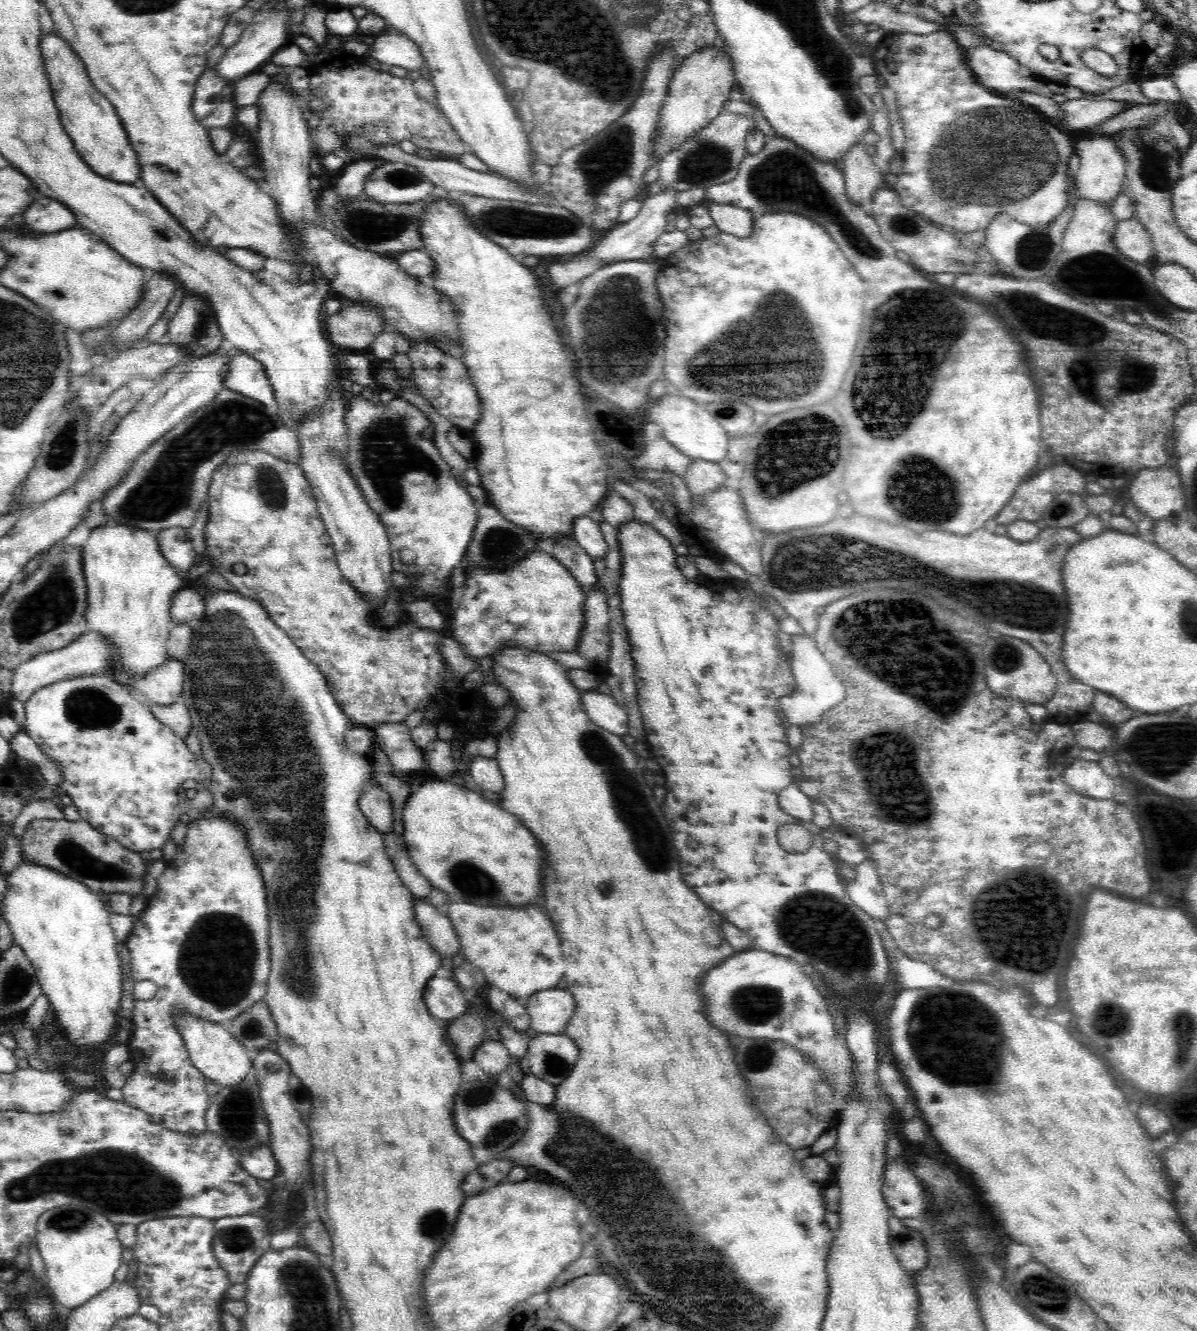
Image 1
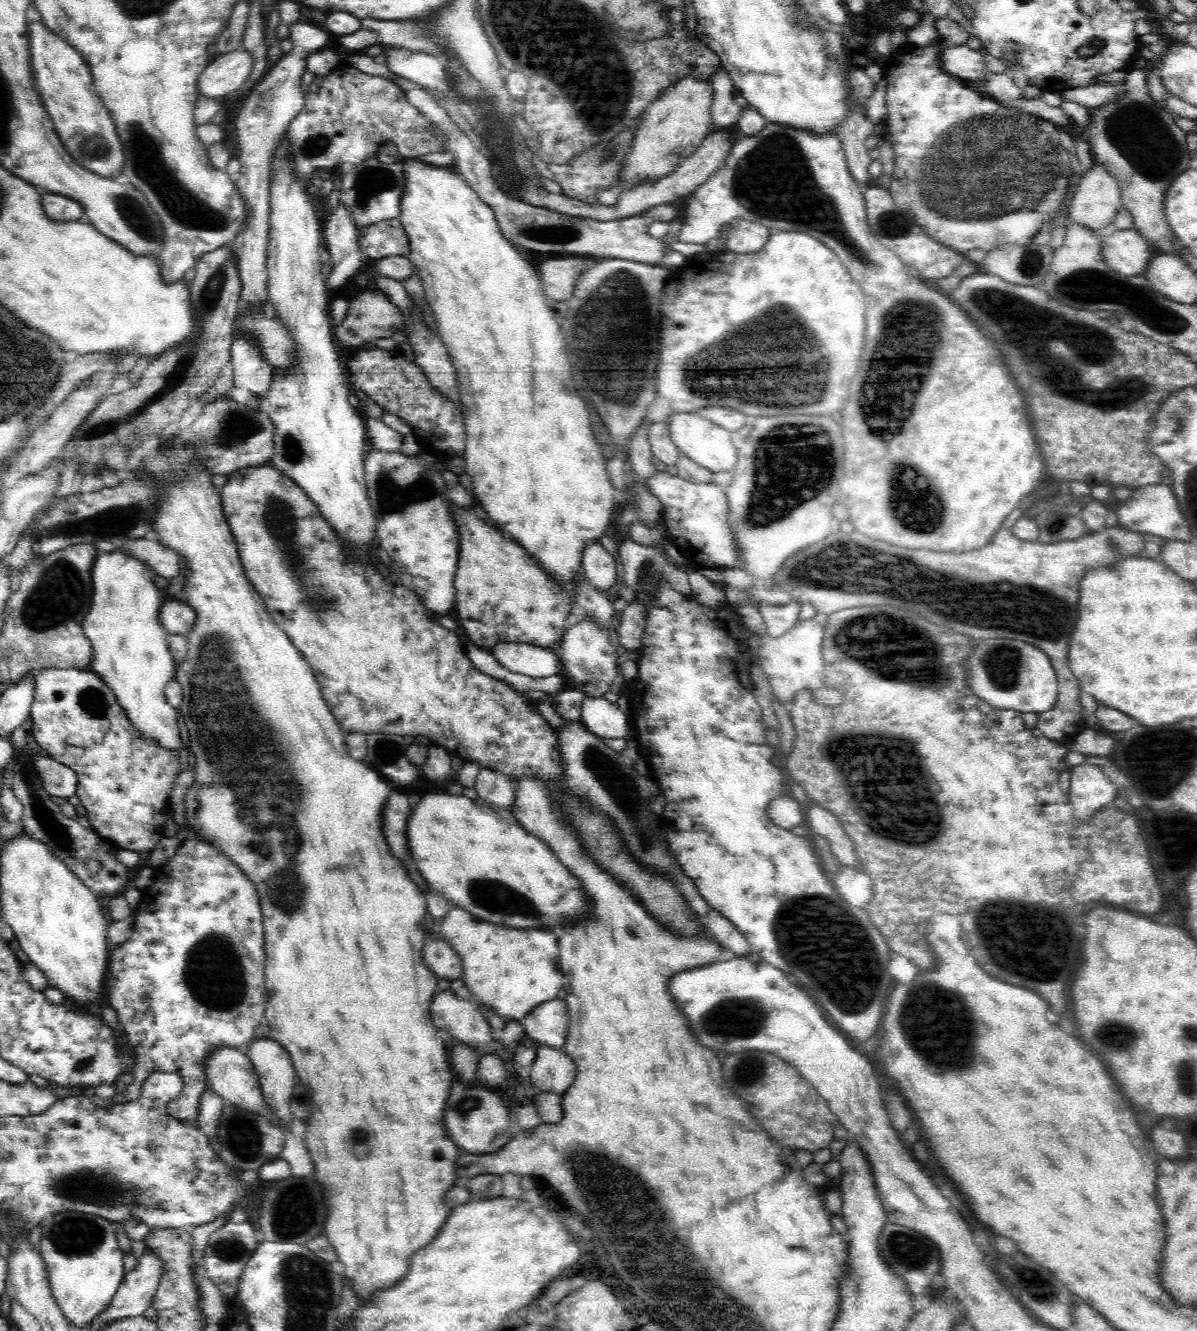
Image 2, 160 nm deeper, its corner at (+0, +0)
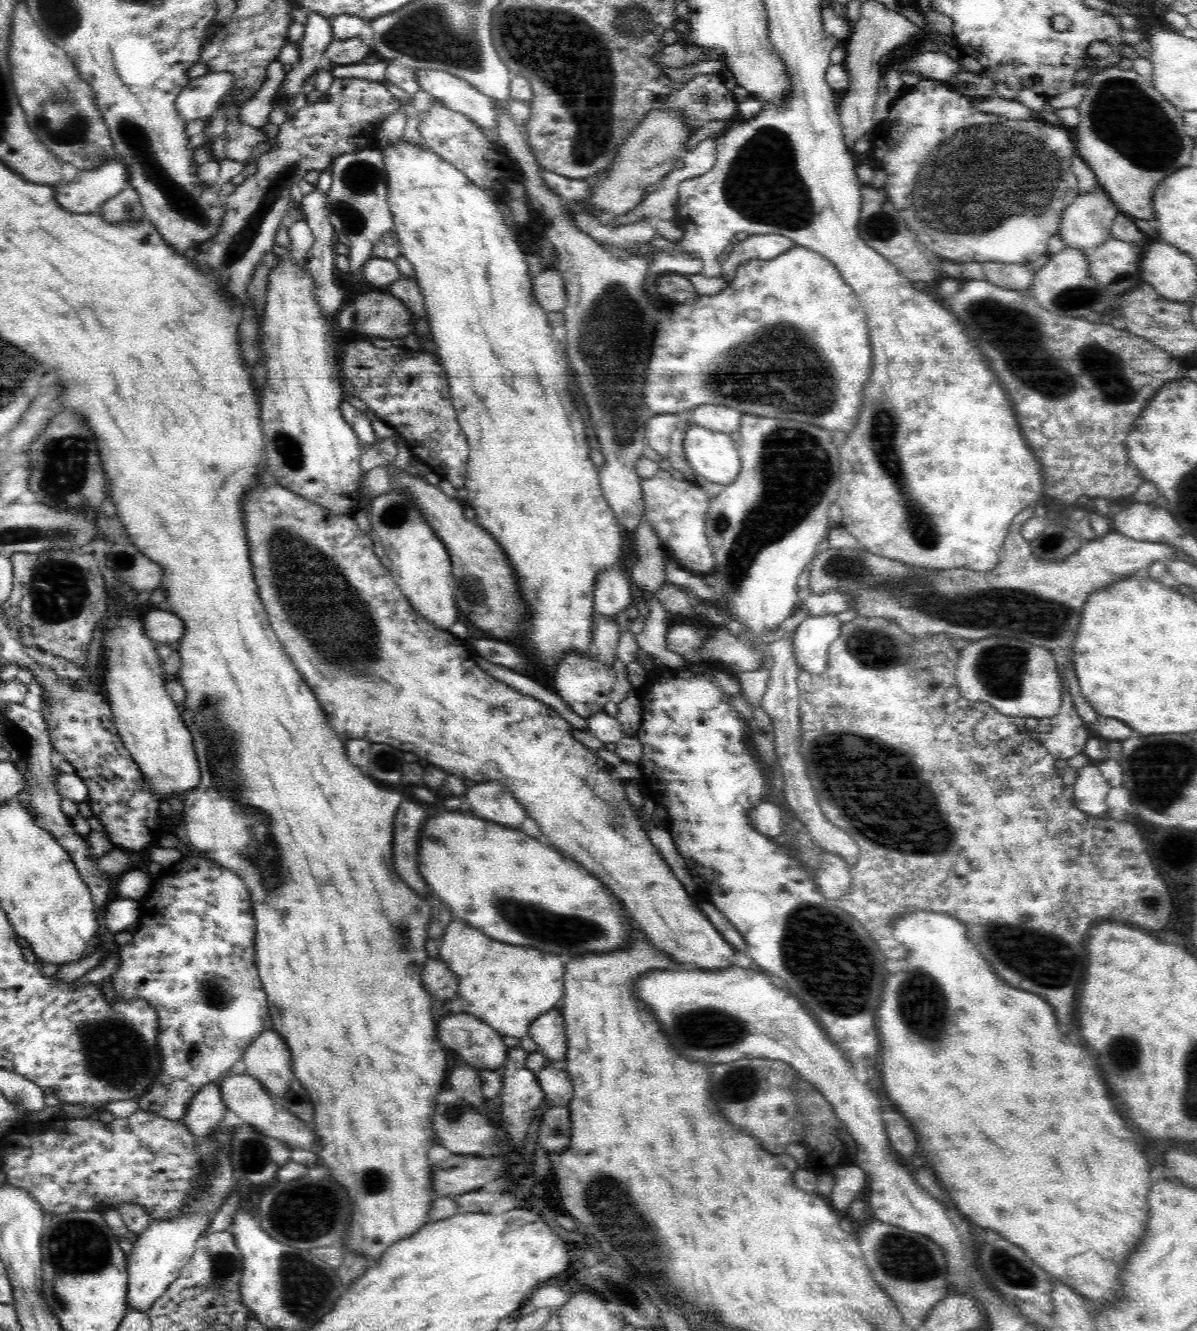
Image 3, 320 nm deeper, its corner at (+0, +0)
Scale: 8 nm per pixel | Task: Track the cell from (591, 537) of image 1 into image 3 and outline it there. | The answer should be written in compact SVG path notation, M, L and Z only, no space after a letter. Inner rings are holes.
M608 568L602 572L594 586L594 610L605 618L620 620L624 610L632 606L632 590L630 582L616 568Z

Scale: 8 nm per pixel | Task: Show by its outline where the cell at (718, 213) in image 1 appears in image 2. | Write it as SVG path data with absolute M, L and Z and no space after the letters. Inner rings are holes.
M732 220L728 234L725 243L727 250L738 254L754 254L768 242L771 230L747 220Z

